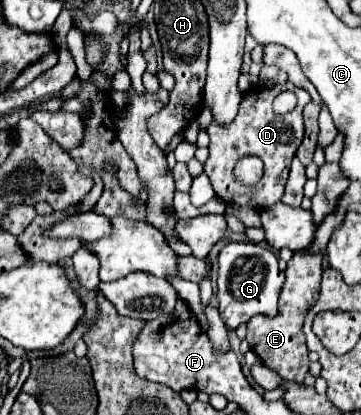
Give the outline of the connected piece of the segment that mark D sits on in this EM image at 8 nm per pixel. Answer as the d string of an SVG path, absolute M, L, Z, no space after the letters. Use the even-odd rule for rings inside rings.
M290 82L276 84L272 90L260 88L254 92L244 94L240 104L240 114L232 124L228 124L224 130L220 126L212 126L208 135L208 160L204 164L204 174L210 178L216 194L222 200L232 200L238 206L272 206L276 204L284 194L284 182L288 180L288 162L292 162L296 148L302 142L304 136L304 122L302 122L302 108L310 102L310 94ZM276 88L292 90L298 96L298 106L288 112L286 116L278 116L272 112L272 96L276 96ZM240 154L256 154L264 162L264 174L258 184L246 186L240 184L234 176L234 166L240 160Z

